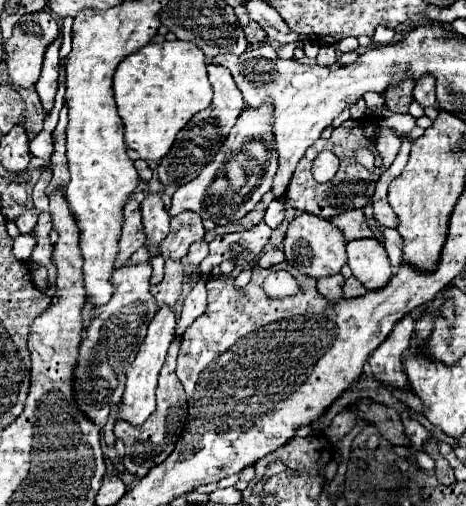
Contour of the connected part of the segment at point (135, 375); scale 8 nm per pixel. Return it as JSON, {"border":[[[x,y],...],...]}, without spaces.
{"border":[[[162,308],[154,316],[154,320],[150,322],[148,334],[146,334],[144,342],[140,344],[138,356],[136,356],[136,360],[128,368],[128,374],[126,374],[126,378],[128,378],[126,380],[126,390],[124,390],[122,404],[120,404],[120,410],[118,410],[118,418],[116,420],[126,420],[132,426],[140,426],[156,410],[156,396],[154,396],[156,382],[158,382],[158,374],[160,374],[160,368],[162,368],[164,358],[166,358],[166,350],[168,350],[170,342],[174,340],[174,326],[176,326],[176,318],[174,318],[174,312],[170,308]]]}

